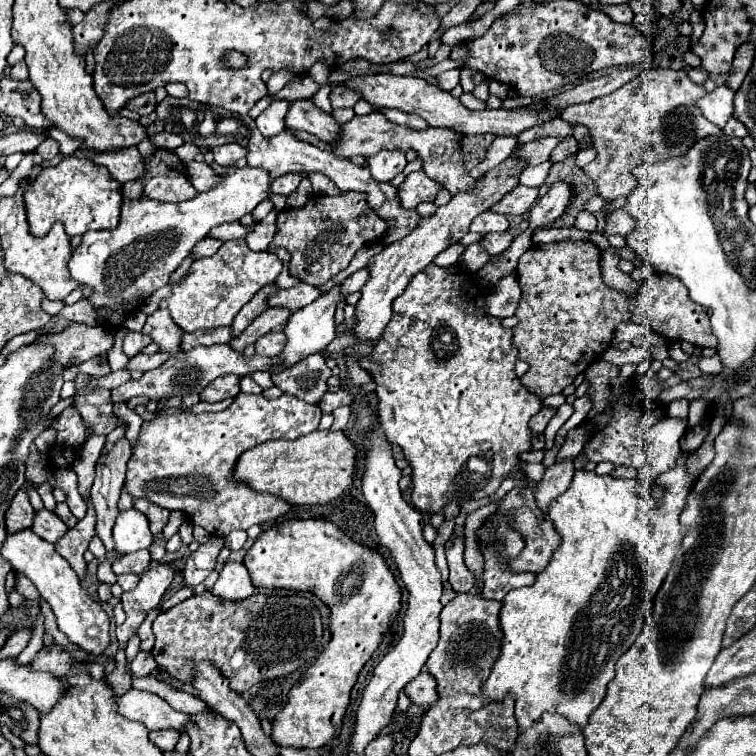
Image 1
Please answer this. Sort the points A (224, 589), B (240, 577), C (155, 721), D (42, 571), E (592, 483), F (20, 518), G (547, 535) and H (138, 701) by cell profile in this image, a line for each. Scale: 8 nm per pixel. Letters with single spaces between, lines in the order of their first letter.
A B
C H
D
E
F
G

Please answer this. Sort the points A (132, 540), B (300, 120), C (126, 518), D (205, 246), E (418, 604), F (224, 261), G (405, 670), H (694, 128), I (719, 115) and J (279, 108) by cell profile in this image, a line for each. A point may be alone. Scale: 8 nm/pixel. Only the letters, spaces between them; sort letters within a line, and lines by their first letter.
A C
B
D
E G
F
H
I
J

